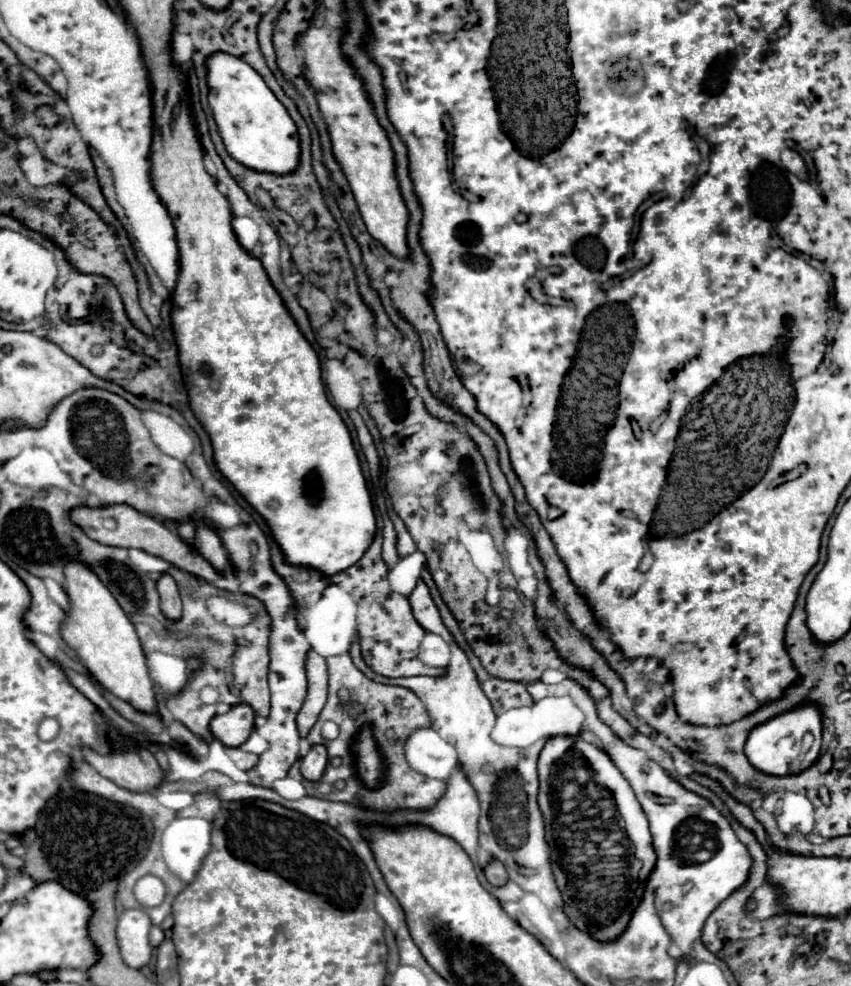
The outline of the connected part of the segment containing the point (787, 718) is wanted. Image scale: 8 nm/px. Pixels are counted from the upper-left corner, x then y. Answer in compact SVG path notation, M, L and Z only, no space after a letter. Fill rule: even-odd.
M804 703L756 725L746 741L748 761L768 775L792 775L810 767L820 755L822 711L816 703Z

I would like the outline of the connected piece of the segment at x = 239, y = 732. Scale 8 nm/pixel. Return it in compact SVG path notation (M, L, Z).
M248 703L234 705L228 713L216 715L210 723L210 729L218 741L228 747L240 747L250 733L254 731L256 713Z

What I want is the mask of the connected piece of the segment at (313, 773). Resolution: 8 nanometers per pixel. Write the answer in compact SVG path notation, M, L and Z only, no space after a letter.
M312 745L308 755L302 757L300 773L304 775L304 779L316 781L324 773L326 765L328 765L328 751L326 751L326 747L324 745Z

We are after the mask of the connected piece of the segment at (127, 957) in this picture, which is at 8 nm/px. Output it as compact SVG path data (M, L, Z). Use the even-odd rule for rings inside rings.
M128 909L118 917L116 937L124 963L134 969L142 969L150 963L154 947L148 941L152 921L142 909Z

